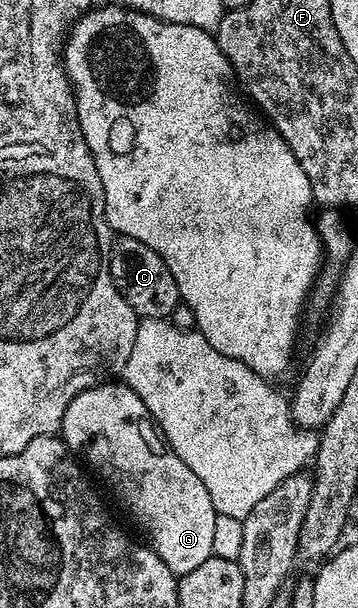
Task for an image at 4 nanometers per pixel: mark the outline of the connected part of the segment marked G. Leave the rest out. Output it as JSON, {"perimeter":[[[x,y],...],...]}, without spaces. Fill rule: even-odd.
{"perimeter":[[[123,382],[96,384],[94,388],[83,390],[74,398],[71,406],[67,406],[67,414],[63,414],[59,435],[70,452],[80,457],[86,465],[89,463],[109,483],[109,488],[117,495],[118,502],[133,515],[134,522],[145,531],[144,539],[149,547],[155,554],[159,554],[159,558],[163,558],[163,562],[167,562],[169,569],[178,578],[203,566],[207,558],[214,556],[213,533],[218,514],[215,506],[211,506],[211,494],[207,494],[203,482],[195,478],[195,473],[187,467],[187,462],[183,462],[183,458],[179,458],[170,450],[157,423],[151,418],[143,398],[139,398],[135,390],[131,390]]]}

